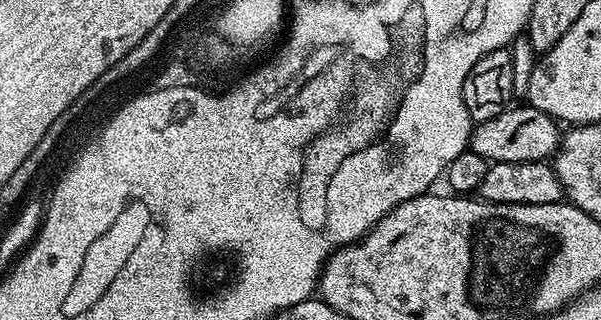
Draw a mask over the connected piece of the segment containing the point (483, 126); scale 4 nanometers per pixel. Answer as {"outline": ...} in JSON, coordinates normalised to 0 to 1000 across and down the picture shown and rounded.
{"outline":[[[880,322],[842,338],[825,372],[797,378],[782,406],[780,475],[804,491],[810,509],[913,506],[932,463],[932,391],[920,366],[892,347]]]}

